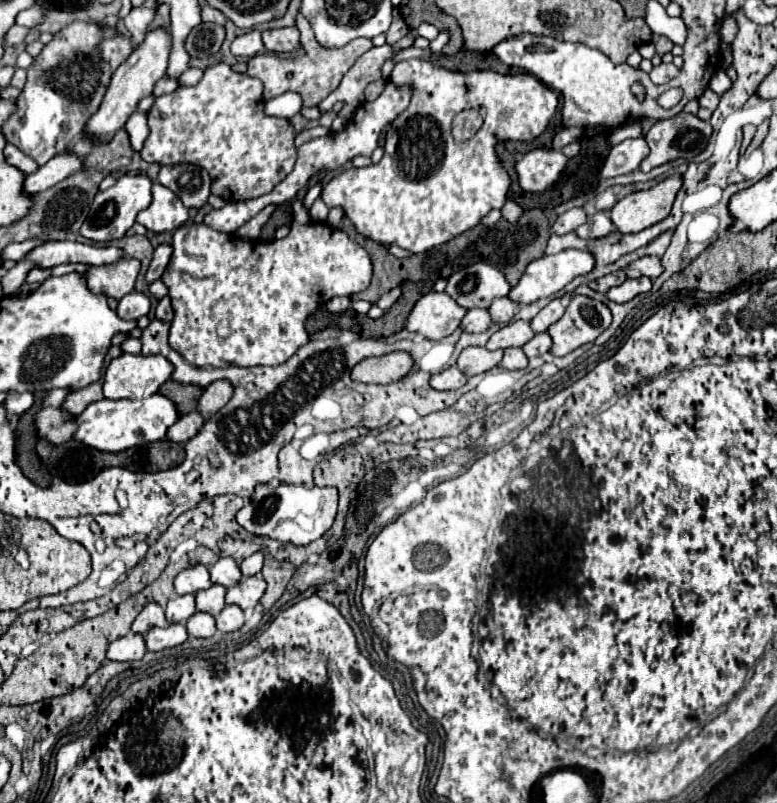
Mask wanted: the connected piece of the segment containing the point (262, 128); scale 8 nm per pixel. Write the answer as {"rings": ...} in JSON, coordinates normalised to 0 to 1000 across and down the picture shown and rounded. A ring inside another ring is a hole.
{"rings":[[[290,78],[264,86],[254,106],[230,108],[218,118],[202,121],[192,138],[192,161],[194,166],[179,188],[187,200],[205,205],[248,203],[261,208],[272,220],[272,240],[290,250],[318,250],[349,240],[351,233],[375,215],[382,200],[382,186],[377,178],[380,163],[375,153],[338,141],[338,103],[315,91],[297,88]]]}

